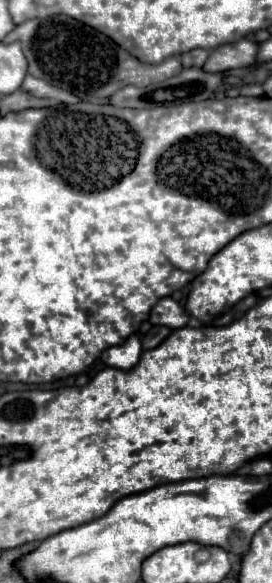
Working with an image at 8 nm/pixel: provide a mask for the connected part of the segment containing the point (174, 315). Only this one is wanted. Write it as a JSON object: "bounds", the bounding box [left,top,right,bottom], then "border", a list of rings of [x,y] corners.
{"bounds":[149,298,189,328],"border":[[[161,298],[153,306],[149,320],[151,320],[151,324],[163,324],[169,328],[183,328],[183,326],[187,326],[189,314],[173,298]]]}

